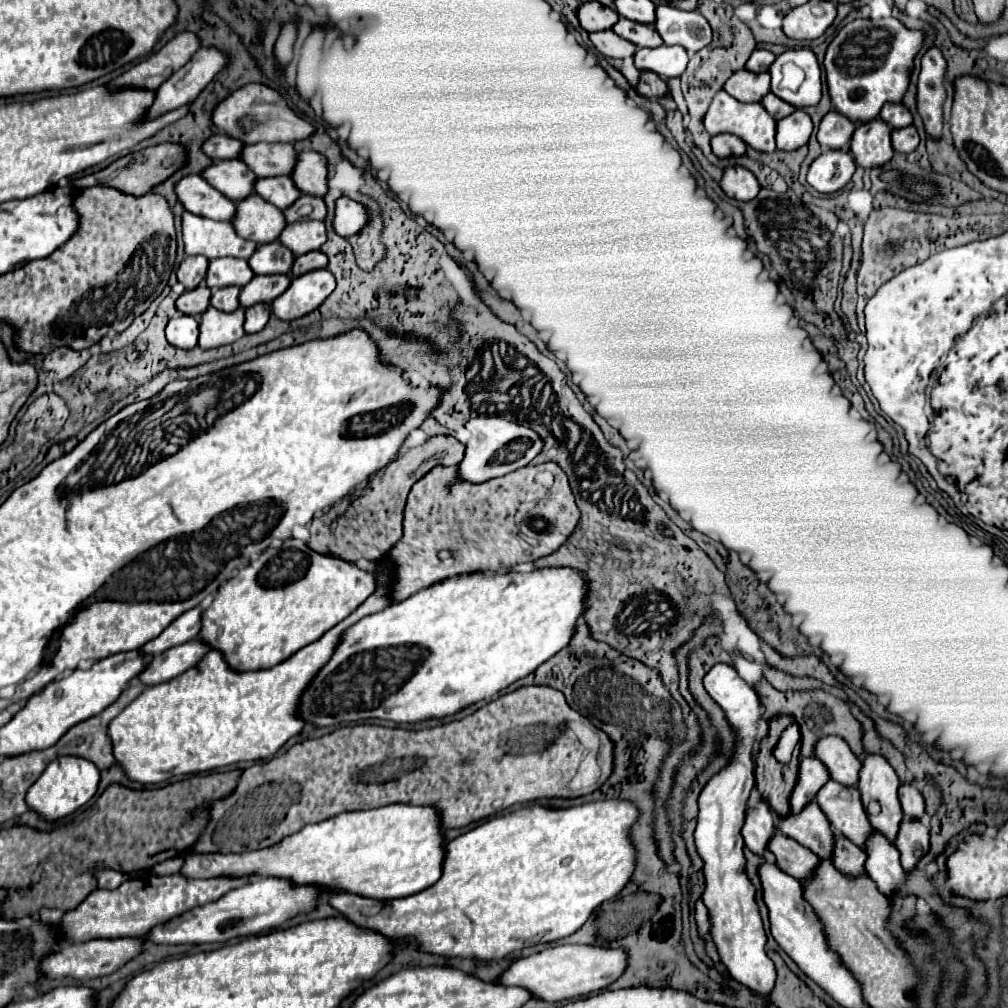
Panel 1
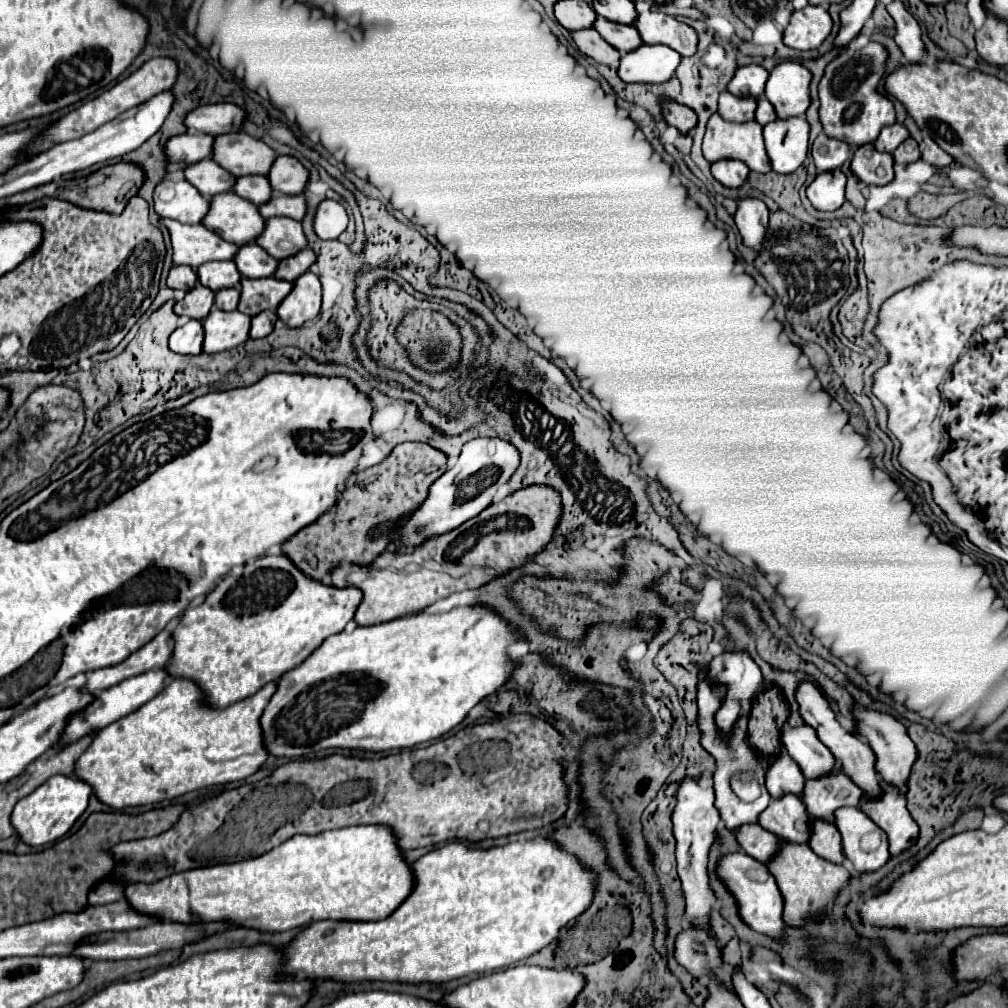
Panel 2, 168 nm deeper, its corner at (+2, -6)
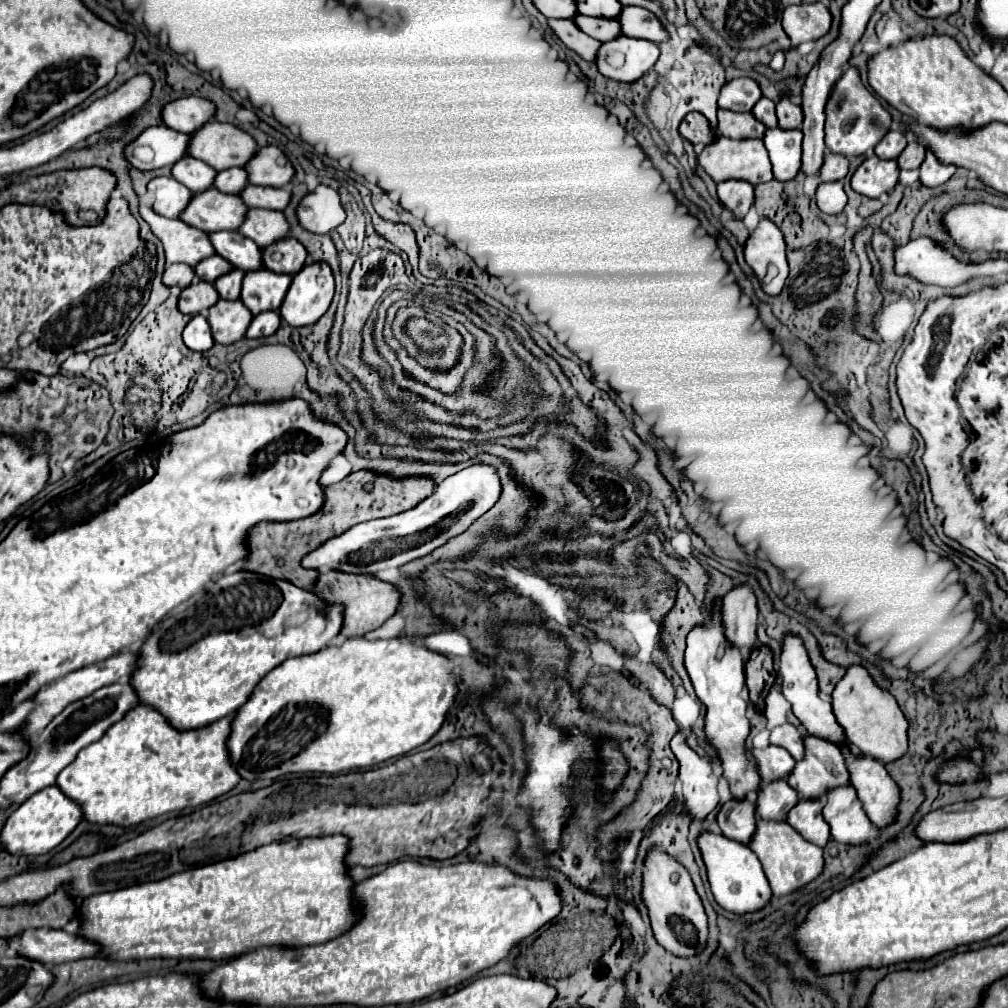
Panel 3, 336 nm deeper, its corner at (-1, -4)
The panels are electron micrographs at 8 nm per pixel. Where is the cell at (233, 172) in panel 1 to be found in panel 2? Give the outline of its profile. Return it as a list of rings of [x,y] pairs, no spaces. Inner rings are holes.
[[[211,158],[187,166],[183,174],[187,182],[191,182],[201,192],[203,198],[213,198],[215,194],[229,192],[233,190],[233,182],[235,182],[235,176],[225,172],[225,168],[217,166]]]

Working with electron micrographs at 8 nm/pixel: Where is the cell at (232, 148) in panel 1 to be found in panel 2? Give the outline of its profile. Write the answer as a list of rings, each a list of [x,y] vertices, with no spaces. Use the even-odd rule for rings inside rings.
[[[179,134],[171,136],[163,144],[163,152],[167,162],[181,162],[181,164],[195,164],[203,158],[209,158],[213,150],[213,138],[207,134]]]

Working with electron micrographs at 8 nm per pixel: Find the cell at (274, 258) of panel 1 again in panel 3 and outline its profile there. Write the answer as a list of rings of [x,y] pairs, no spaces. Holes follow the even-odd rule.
[[[214,232],[212,244],[216,244],[216,252],[220,256],[224,256],[234,268],[242,272],[264,268],[260,246],[240,232]]]

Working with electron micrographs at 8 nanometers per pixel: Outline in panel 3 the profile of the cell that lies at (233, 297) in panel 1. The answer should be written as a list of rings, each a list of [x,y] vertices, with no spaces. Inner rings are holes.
[[[232,270],[232,272],[228,272],[228,276],[220,276],[220,280],[216,280],[214,282],[214,288],[218,290],[218,294],[220,294],[220,298],[224,298],[224,300],[238,300],[240,298],[240,284],[242,284],[242,276],[244,276],[244,272],[240,272],[240,270]]]

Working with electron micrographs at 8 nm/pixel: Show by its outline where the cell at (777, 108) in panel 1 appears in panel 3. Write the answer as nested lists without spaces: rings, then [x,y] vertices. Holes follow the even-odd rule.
[[[762,98],[754,108],[752,108],[752,114],[758,116],[758,120],[762,120],[762,124],[766,128],[772,128],[778,124],[776,120],[776,112],[774,112],[774,102],[768,100],[768,98]]]

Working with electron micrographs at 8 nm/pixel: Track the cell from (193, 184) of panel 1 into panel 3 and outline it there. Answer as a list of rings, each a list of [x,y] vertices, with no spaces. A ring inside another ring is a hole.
[[[160,176],[154,178],[148,188],[154,192],[156,200],[154,200],[154,212],[162,214],[166,218],[180,218],[180,214],[188,208],[190,200],[192,200],[192,192],[180,184],[178,180],[170,178],[170,176]]]

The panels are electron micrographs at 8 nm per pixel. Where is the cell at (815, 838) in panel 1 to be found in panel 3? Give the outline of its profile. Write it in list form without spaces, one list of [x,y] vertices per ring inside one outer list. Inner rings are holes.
[[[776,780],[768,786],[762,786],[758,794],[758,804],[756,804],[756,814],[764,820],[774,820],[774,822],[786,822],[788,812],[800,802],[796,790],[788,786],[786,780]]]

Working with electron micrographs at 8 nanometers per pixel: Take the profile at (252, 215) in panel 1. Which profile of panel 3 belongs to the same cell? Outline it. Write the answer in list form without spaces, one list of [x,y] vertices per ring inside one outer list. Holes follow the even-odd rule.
[[[208,188],[208,192],[194,194],[192,204],[188,204],[184,216],[180,216],[186,224],[200,228],[204,232],[220,232],[220,230],[240,230],[248,214],[248,206],[240,196],[218,192],[216,188]]]

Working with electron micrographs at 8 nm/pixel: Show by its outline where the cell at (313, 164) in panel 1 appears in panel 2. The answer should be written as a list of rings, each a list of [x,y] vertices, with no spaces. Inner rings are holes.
[[[277,156],[267,176],[273,192],[277,194],[303,194],[309,180],[309,172],[293,156]]]

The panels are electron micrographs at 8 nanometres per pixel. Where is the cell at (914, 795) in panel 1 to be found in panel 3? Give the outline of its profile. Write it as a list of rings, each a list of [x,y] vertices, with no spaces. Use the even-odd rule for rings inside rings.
[[[850,666],[832,692],[832,708],[850,744],[882,764],[896,762],[908,752],[908,720],[892,694],[880,690],[862,666]]]

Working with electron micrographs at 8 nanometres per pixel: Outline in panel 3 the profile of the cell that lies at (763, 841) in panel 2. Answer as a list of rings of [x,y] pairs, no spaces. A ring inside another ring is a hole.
[[[728,800],[718,814],[718,824],[724,836],[736,840],[740,844],[748,844],[756,832],[756,816],[754,804],[750,800]]]

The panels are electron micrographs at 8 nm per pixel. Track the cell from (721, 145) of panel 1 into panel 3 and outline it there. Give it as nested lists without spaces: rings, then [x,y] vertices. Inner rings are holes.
[[[724,180],[718,184],[718,198],[736,218],[744,218],[754,204],[754,186],[746,180]]]

